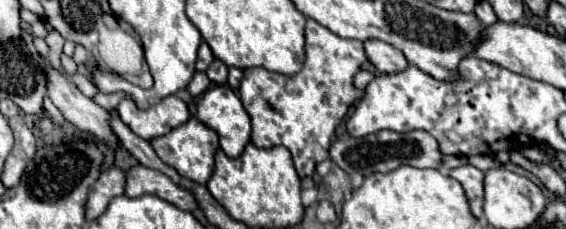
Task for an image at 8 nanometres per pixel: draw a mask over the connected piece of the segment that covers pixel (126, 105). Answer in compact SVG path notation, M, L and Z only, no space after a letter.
M174 94L162 98L158 104L150 106L146 110L140 110L136 106L136 102L126 96L118 104L118 114L120 114L122 122L136 136L140 136L144 140L158 138L158 136L170 132L172 128L190 120L190 110L188 110L186 102Z

